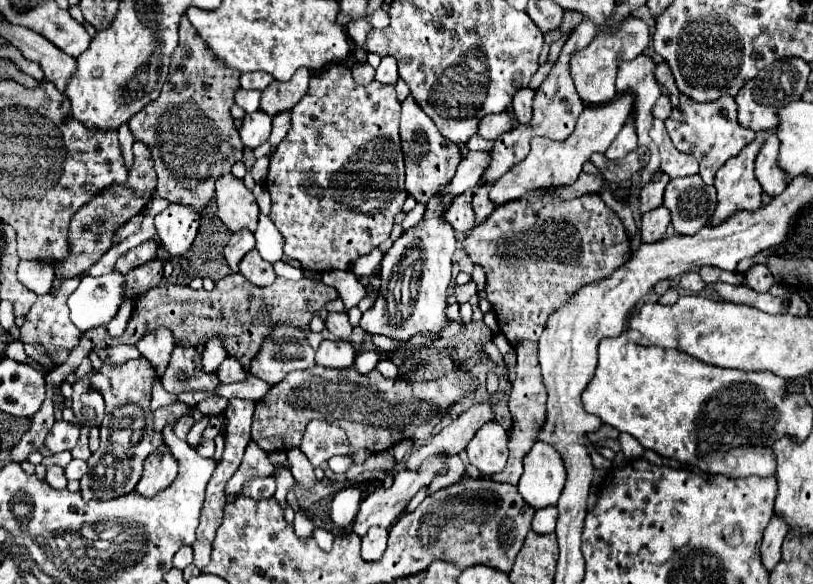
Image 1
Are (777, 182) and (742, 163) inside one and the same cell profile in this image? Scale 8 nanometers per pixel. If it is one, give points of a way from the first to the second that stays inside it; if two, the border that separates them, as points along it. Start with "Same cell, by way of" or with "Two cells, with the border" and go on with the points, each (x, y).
Two cells, with the border (763, 193), (763, 189), (760, 187), (759, 180), (757, 180), (755, 174), (755, 162), (765, 140), (769, 136), (777, 135)

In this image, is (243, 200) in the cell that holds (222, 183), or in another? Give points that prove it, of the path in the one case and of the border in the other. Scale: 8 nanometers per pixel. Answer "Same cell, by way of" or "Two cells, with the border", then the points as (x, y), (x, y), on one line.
Same cell, by way of (233, 192)

